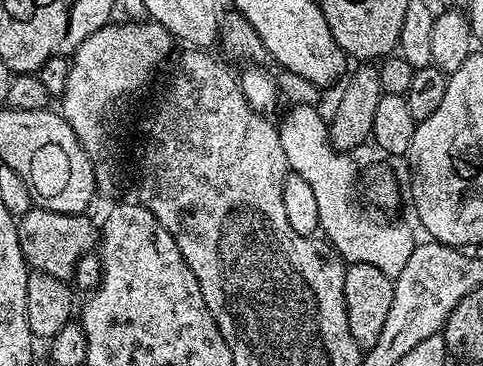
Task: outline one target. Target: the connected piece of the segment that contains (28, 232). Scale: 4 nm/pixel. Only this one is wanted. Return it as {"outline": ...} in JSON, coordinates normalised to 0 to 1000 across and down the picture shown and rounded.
{"outline":[[[70,566],[35,601],[33,628],[37,631],[37,675],[46,675],[52,719],[68,738],[95,751],[112,751],[112,762],[128,762],[137,770],[147,770],[155,760],[161,708],[170,708],[170,697],[193,689],[203,669],[201,617],[199,626],[190,617],[190,604],[182,587],[164,582],[122,582],[120,577]]]}

